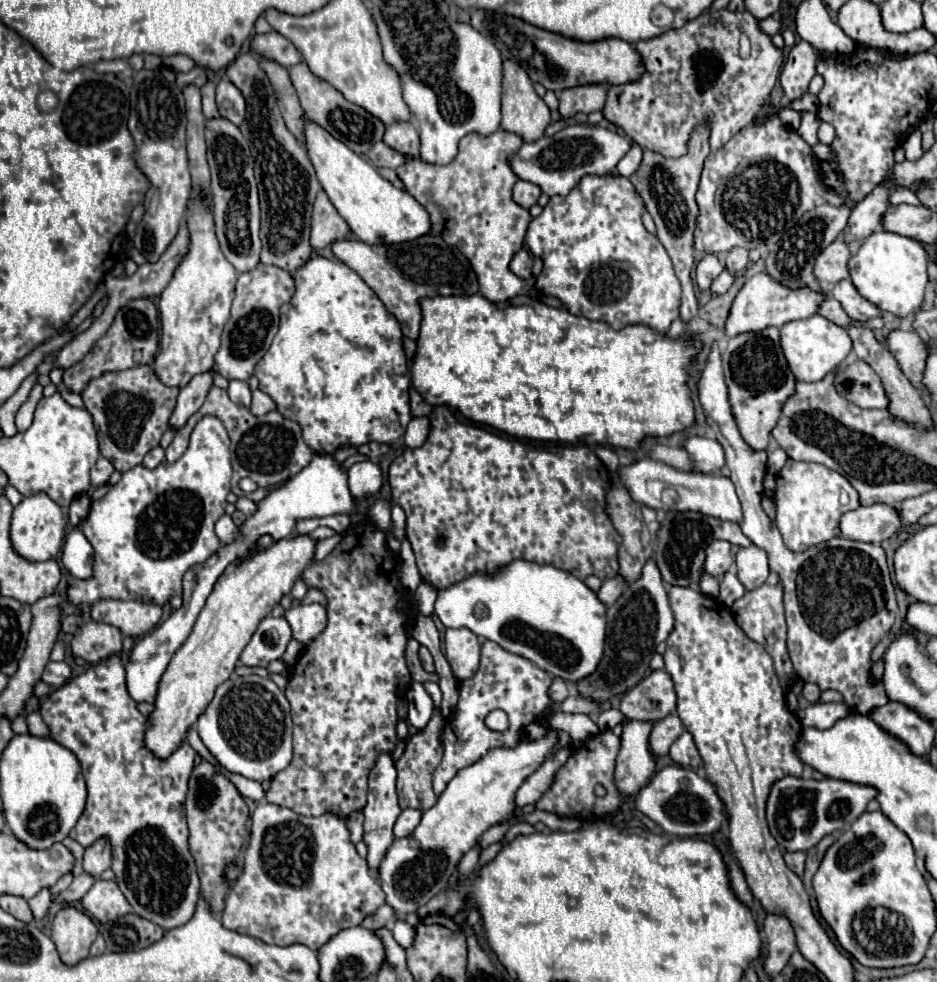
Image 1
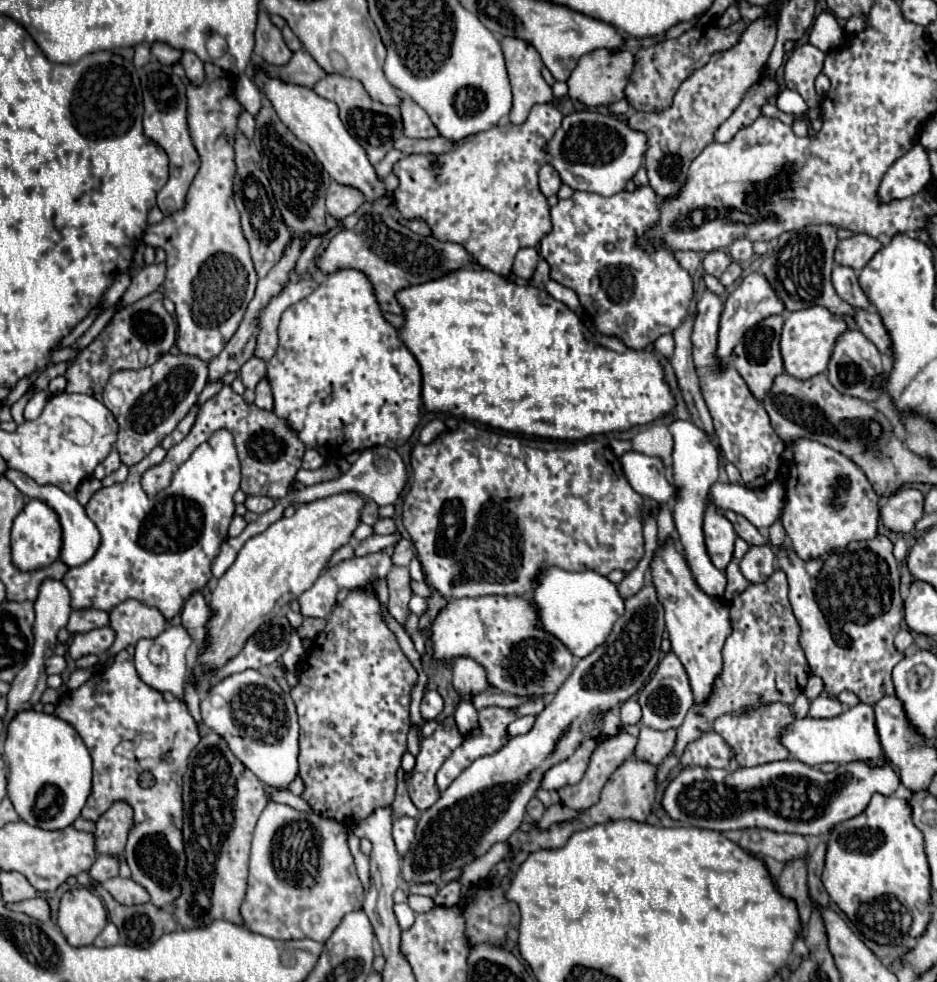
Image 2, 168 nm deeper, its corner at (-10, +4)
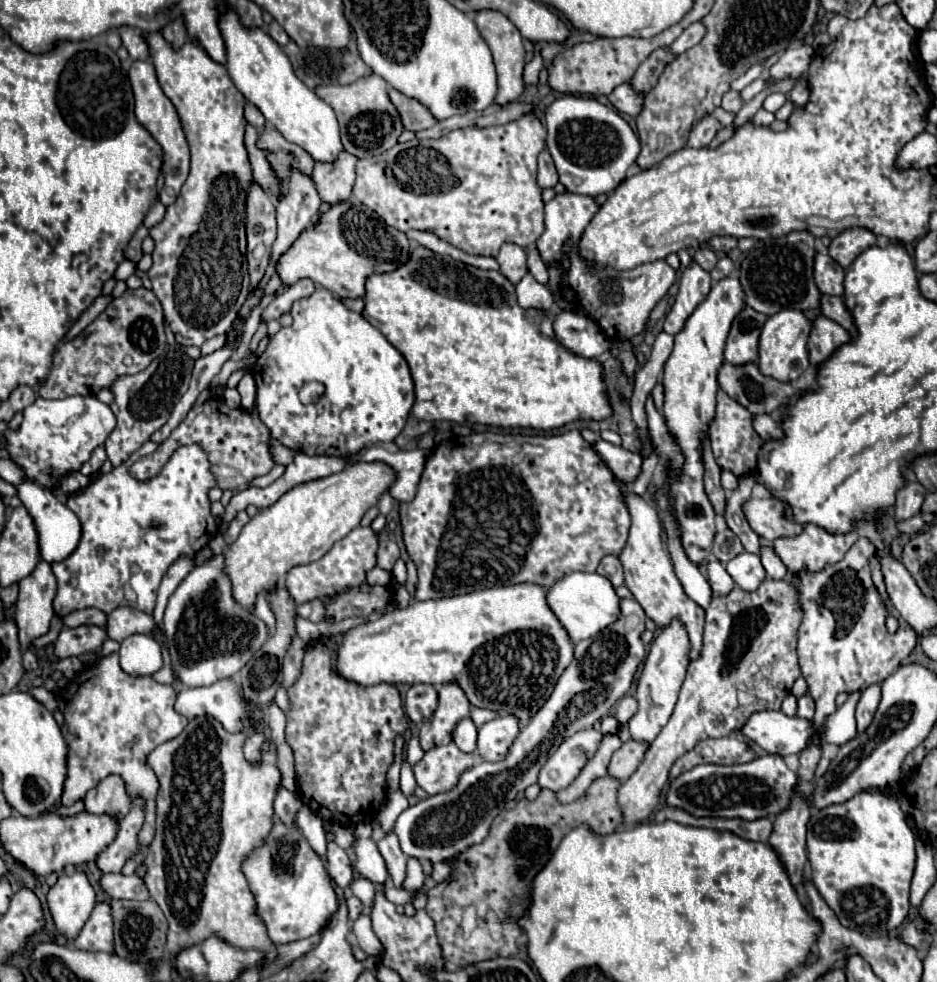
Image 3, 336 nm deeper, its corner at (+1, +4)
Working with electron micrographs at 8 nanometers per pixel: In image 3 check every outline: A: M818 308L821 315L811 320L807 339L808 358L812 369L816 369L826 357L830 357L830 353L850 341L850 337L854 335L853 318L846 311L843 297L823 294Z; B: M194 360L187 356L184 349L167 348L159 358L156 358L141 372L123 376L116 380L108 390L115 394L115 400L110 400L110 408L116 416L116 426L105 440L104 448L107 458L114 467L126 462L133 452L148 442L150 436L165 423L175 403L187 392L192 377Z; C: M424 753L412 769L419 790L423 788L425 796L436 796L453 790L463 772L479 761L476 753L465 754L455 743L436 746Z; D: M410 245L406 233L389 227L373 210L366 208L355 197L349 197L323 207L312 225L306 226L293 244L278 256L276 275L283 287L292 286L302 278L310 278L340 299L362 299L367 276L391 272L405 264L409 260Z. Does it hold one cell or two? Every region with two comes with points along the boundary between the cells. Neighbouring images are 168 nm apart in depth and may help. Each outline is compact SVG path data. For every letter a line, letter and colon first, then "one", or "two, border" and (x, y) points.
A: two, border (821, 315), (833, 319), (851, 335)
B: one
C: one
D: one

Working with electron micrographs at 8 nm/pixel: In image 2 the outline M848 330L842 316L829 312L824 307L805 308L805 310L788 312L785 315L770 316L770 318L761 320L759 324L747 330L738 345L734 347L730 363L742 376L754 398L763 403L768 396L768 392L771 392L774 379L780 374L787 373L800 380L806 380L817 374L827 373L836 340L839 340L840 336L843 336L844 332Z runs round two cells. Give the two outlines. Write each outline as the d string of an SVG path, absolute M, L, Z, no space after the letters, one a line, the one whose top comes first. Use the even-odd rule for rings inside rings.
M824 307L805 308L805 310L786 313L780 340L785 373L800 380L827 373L836 340L839 340L840 336L848 330L842 316L829 312Z
M785 315L770 316L759 324L749 328L731 354L731 366L742 376L748 389L758 402L763 403L768 392L771 392L774 379L785 374L784 360L781 354L780 340Z

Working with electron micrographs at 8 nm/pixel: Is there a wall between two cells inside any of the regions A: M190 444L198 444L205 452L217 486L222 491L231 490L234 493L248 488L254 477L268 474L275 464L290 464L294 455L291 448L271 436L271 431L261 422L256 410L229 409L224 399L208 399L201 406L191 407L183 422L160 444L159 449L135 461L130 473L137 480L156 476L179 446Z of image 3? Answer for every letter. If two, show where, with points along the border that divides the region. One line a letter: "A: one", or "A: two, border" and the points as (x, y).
A: two, border (272, 437), (269, 440), (269, 452), (270, 457), (275, 463)

